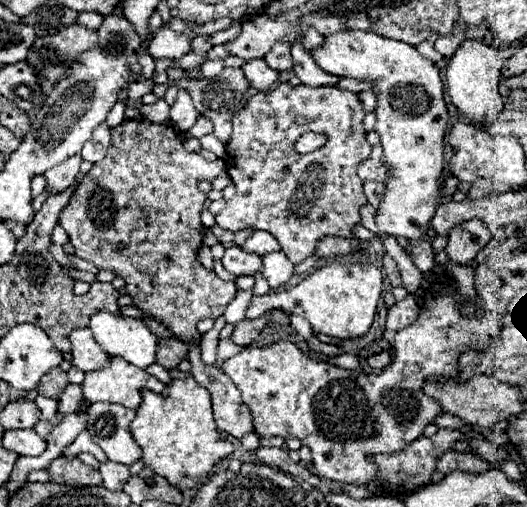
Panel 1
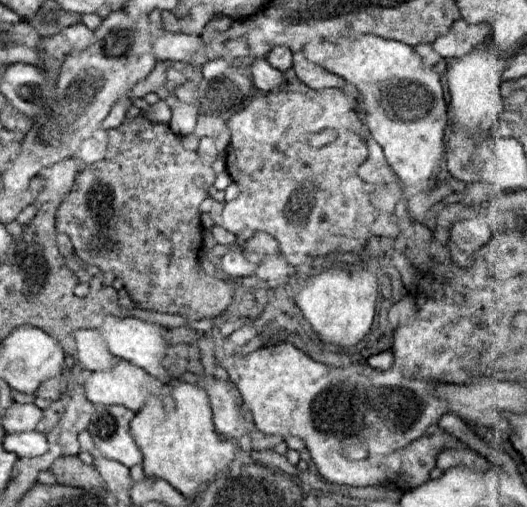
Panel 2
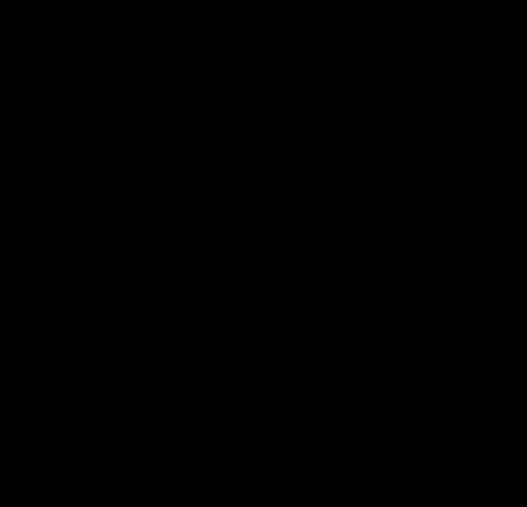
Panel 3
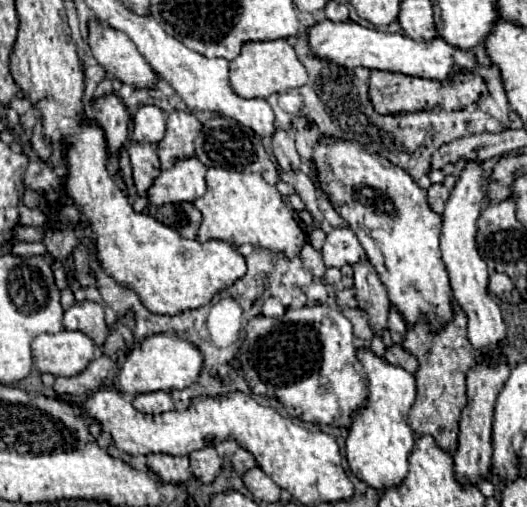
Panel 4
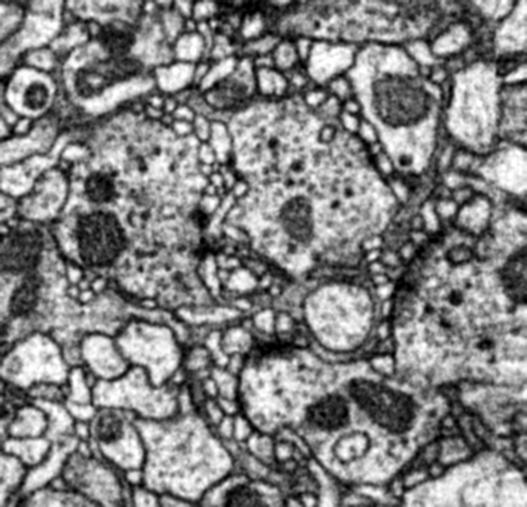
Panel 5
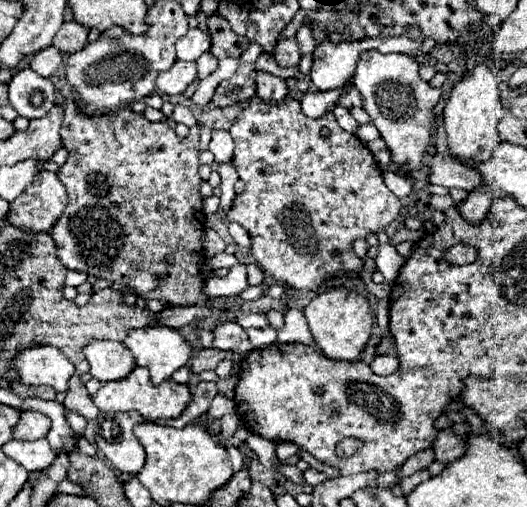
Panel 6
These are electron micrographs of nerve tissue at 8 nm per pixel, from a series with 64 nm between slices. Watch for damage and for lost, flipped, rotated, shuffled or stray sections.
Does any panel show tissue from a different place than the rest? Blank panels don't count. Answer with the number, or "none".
4

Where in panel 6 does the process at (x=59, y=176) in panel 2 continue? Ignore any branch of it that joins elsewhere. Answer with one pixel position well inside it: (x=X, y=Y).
(x=39, y=208)

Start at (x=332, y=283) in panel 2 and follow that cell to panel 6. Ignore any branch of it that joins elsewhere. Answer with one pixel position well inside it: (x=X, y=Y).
(x=341, y=321)

